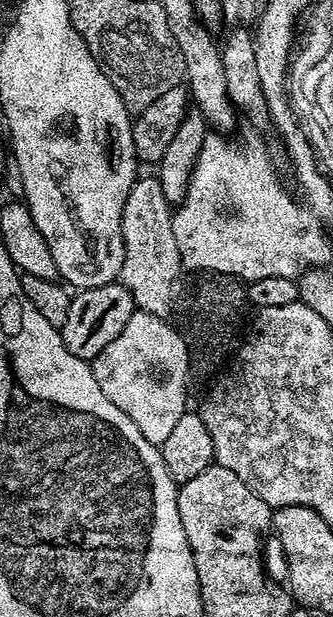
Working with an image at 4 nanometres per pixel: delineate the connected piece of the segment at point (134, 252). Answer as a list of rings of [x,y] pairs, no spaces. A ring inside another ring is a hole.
[[[141,174],[137,177],[122,209],[124,256],[119,282],[123,283],[126,289],[130,289],[130,297],[134,297],[139,310],[165,317],[172,314],[176,286],[182,279],[180,250],[178,241],[174,241],[172,213],[173,208],[162,193],[159,178],[155,174]]]

